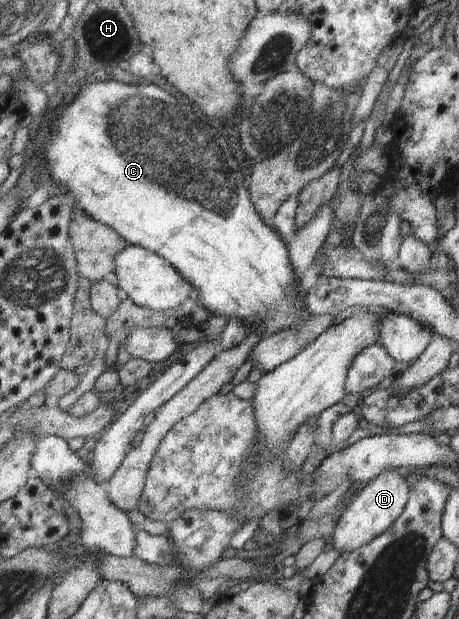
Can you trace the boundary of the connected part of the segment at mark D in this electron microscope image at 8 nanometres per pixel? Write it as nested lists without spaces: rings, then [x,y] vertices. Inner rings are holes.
[[[397,469],[383,471],[373,481],[369,481],[367,487],[359,493],[355,501],[345,509],[340,517],[335,533],[330,538],[334,549],[339,549],[342,553],[349,553],[350,551],[359,549],[359,547],[363,547],[366,543],[371,543],[379,535],[383,535],[403,515],[411,492],[412,487],[409,487],[407,477],[401,475]]]

